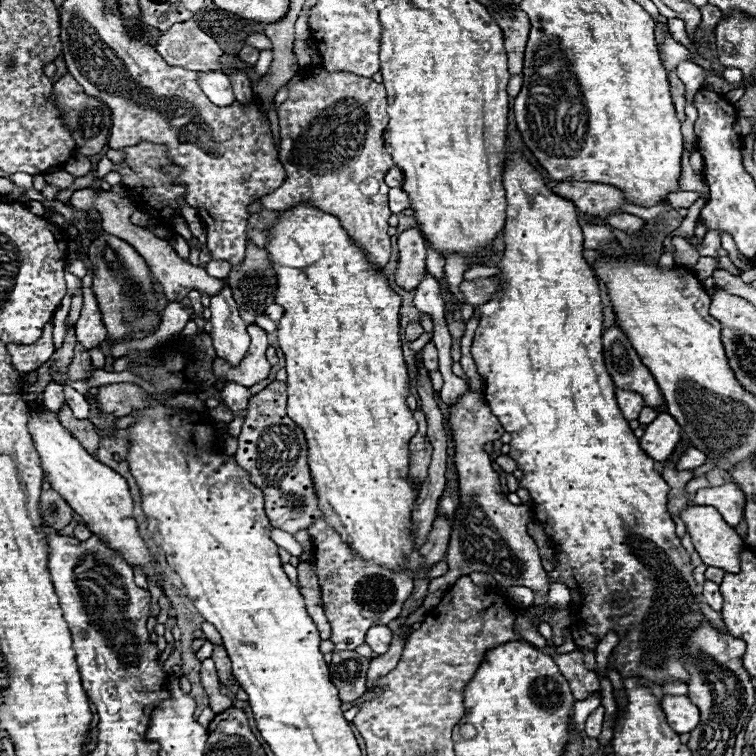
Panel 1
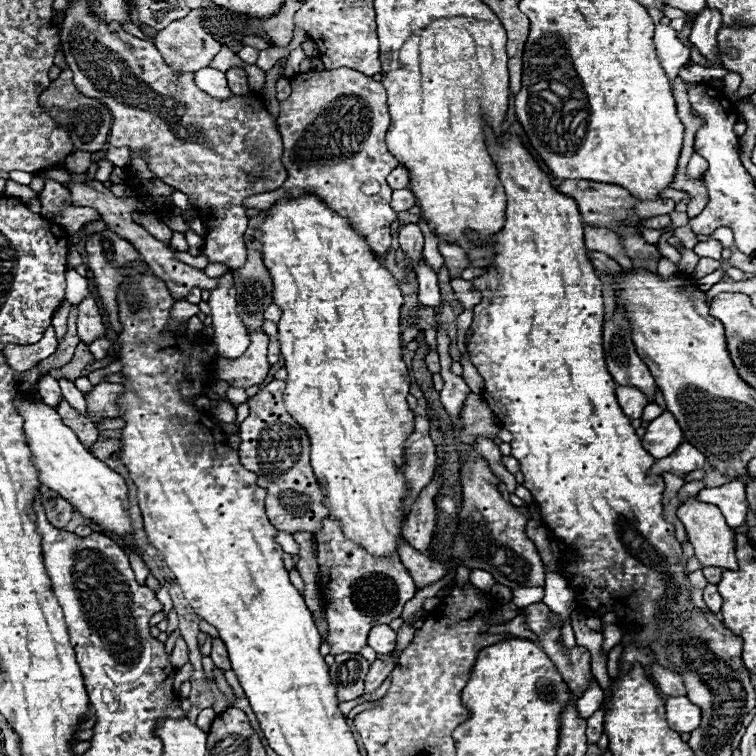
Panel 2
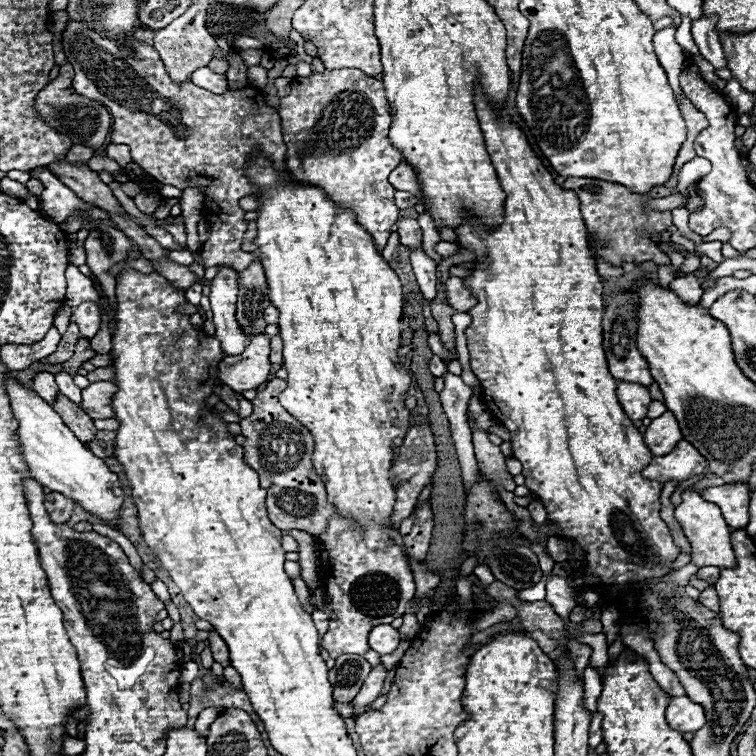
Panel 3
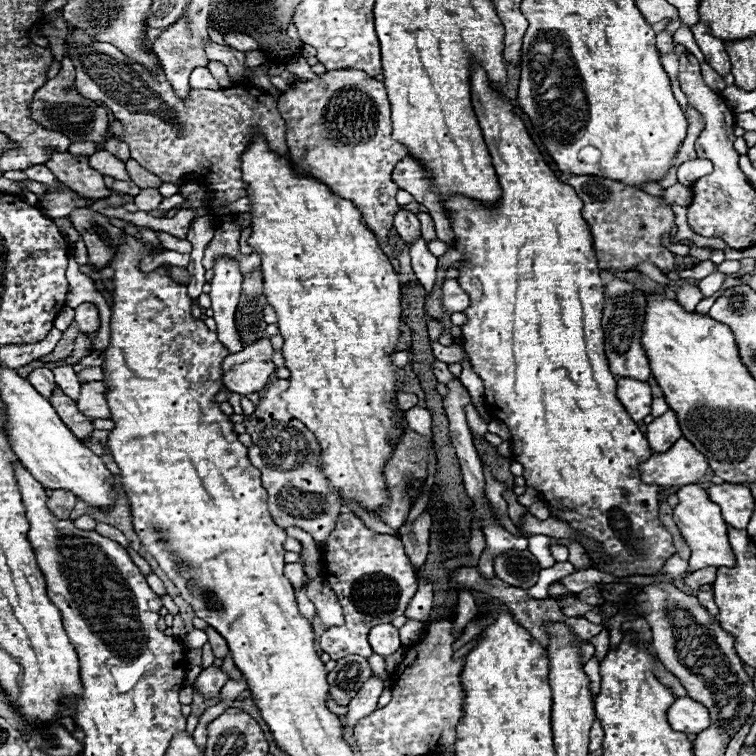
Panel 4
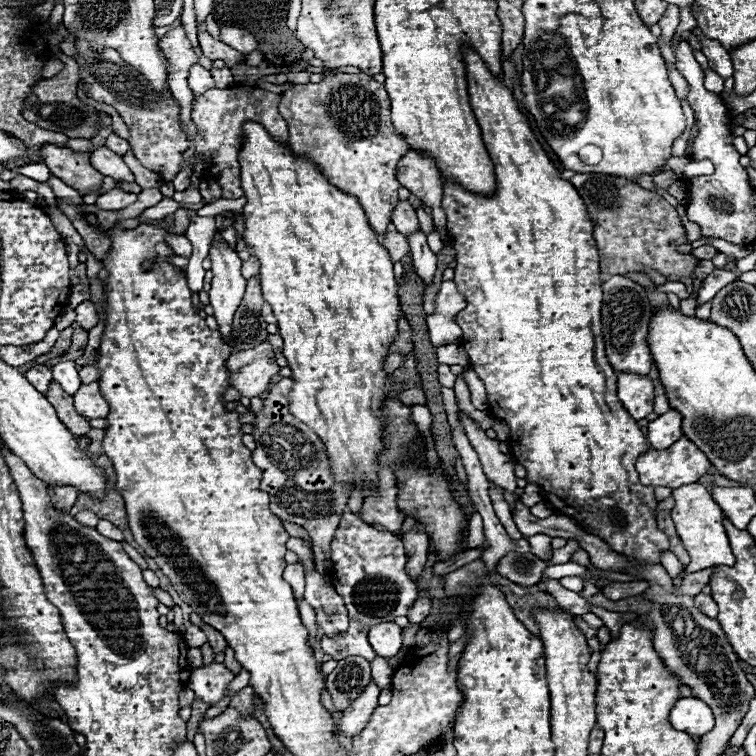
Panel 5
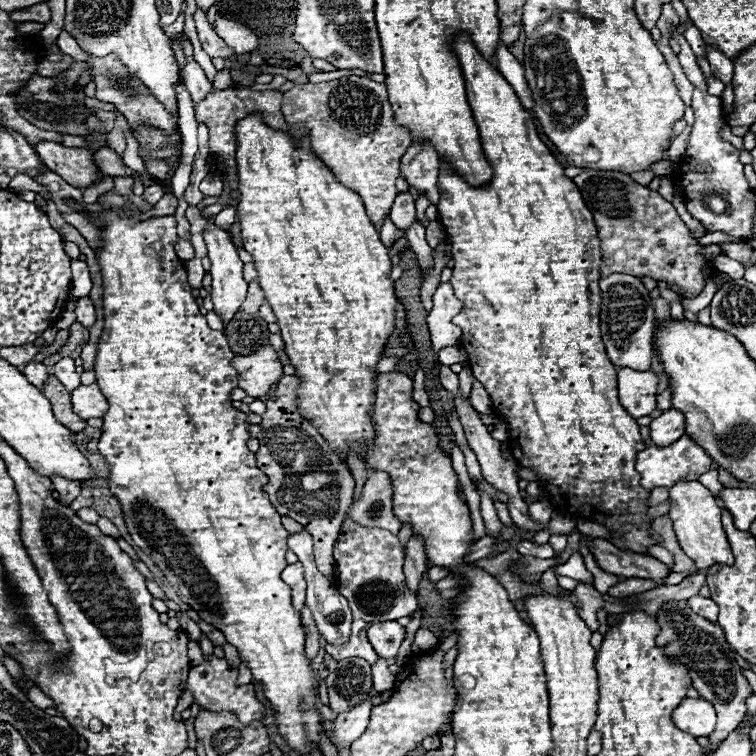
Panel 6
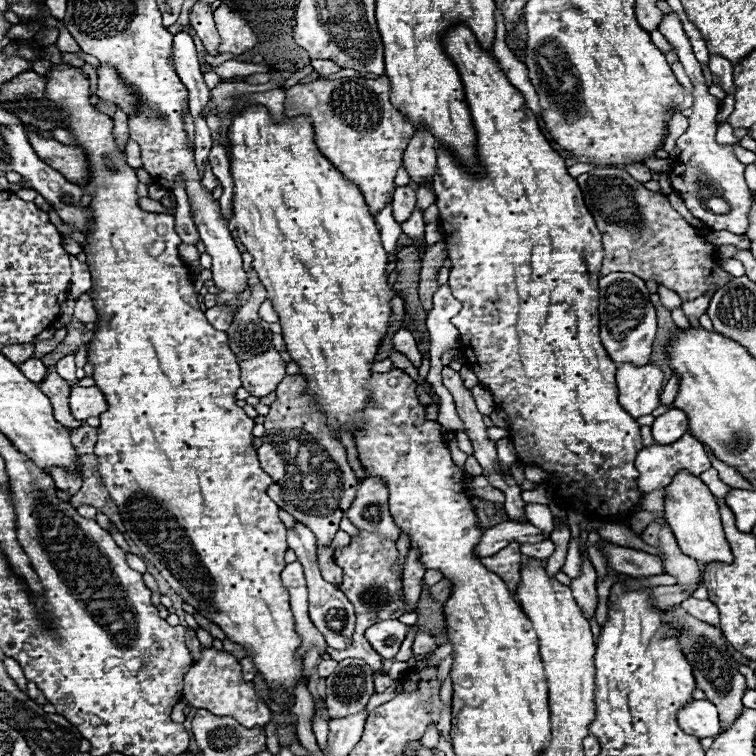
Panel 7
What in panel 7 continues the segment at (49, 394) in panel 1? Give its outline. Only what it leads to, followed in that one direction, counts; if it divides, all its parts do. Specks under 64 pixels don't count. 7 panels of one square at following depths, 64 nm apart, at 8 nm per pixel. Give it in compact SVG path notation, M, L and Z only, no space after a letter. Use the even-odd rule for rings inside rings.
M30 358L30 360L22 362L20 370L22 370L22 372L26 374L26 378L28 378L30 382L34 382L34 384L42 382L42 380L44 380L44 376L48 374L46 366L44 366L40 360L36 360L36 358Z

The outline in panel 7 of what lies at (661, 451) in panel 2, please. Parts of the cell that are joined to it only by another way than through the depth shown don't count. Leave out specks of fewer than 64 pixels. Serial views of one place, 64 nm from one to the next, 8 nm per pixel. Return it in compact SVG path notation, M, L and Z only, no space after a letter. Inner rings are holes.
M670 408L666 414L658 416L652 424L652 436L658 444L670 444L684 436L688 430L688 418L682 410Z

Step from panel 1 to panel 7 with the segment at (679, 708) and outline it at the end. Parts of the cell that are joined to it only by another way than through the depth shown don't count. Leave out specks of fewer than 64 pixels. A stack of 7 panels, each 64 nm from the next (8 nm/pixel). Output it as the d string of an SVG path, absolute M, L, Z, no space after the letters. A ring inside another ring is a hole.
M690 700L678 712L678 724L686 734L696 738L716 736L720 732L716 706L708 700Z

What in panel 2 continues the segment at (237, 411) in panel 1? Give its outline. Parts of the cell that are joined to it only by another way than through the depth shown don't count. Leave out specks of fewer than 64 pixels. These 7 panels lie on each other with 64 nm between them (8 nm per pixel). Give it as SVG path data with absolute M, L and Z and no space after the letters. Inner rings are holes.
M230 386L230 388L228 388L226 398L228 398L228 402L230 402L234 408L238 408L240 404L244 404L244 402L248 400L246 390L244 390L244 388L234 388L234 386Z

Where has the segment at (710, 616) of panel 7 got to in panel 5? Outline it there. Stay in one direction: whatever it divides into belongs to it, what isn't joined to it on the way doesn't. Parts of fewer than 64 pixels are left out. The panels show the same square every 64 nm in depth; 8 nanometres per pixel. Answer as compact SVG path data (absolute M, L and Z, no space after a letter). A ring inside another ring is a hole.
M698 594L698 596L694 596L694 604L696 604L708 618L716 618L718 606L714 604L714 600L712 600L710 594Z

